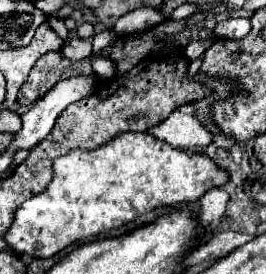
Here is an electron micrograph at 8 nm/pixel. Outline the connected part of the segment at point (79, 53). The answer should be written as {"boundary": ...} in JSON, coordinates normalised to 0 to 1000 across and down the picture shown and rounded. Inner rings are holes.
{"boundary":[[[259,139],[237,161],[237,204],[259,219],[312,219],[342,197],[342,153],[312,139]]]}

